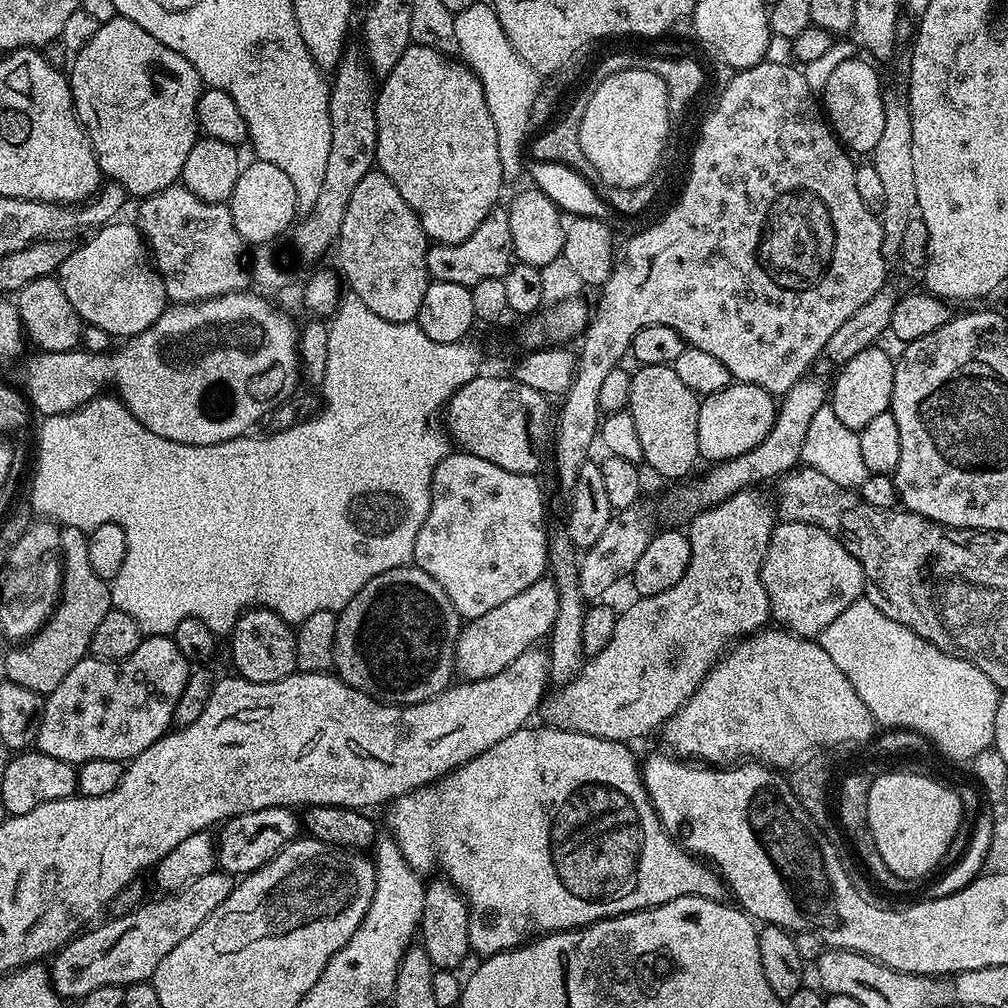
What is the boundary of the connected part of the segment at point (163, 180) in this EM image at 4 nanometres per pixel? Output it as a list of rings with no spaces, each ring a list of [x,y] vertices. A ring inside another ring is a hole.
[[[115,16],[95,31],[81,46],[70,71],[76,116],[92,143],[101,173],[111,183],[122,185],[129,197],[153,196],[179,181],[186,157],[196,145],[196,103],[202,91],[200,75],[182,54],[170,50],[170,46],[162,46],[154,34],[146,34],[138,22],[130,22],[124,16]]]

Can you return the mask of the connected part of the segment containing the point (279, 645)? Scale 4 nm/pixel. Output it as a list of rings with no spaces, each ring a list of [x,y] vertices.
[[[249,608],[240,613],[230,633],[232,664],[237,673],[250,682],[278,682],[297,671],[296,634],[293,625],[268,608]]]

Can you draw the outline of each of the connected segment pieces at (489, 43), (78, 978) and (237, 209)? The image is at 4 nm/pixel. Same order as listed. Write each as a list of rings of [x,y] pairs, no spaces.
[[[478,2],[455,13],[455,17],[459,55],[463,63],[480,77],[482,90],[486,94],[486,106],[490,106],[490,118],[494,118],[494,134],[498,134],[498,158],[505,177],[512,178],[526,168],[524,135],[530,132],[531,106],[538,97],[542,77],[526,63],[518,50],[514,50],[514,46],[510,46],[510,38],[506,38],[506,30],[502,30],[502,22],[498,22],[498,14],[491,3]]]
[[[214,870],[210,874],[202,874],[202,878],[190,882],[177,892],[161,895],[161,900],[156,900],[153,904],[137,906],[120,914],[117,920],[108,920],[105,924],[97,923],[81,932],[79,936],[72,937],[58,953],[58,991],[61,997],[65,1001],[79,1002],[86,994],[90,994],[90,990],[98,990],[98,986],[127,986],[151,981],[158,962],[162,962],[162,958],[166,958],[166,954],[170,954],[170,950],[174,950],[178,942],[190,938],[190,934],[194,934],[194,930],[198,930],[198,926],[202,926],[202,922],[206,922],[206,918],[210,918],[210,914],[218,910],[218,906],[222,906],[226,898],[230,898],[233,887],[233,877],[227,872]]]
[[[253,159],[251,163],[245,163],[241,167],[240,177],[232,191],[230,207],[234,228],[249,245],[268,246],[273,243],[271,240],[275,236],[282,235],[284,231],[287,233],[297,219],[298,205],[294,185],[282,170],[278,170],[278,166],[270,166],[270,162],[258,159]]]

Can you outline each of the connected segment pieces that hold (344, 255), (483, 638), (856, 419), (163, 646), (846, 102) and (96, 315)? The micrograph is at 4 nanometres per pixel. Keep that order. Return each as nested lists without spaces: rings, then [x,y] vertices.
[[[373,170],[358,182],[354,194],[350,194],[350,202],[346,206],[346,214],[342,218],[342,230],[338,241],[340,248],[340,272],[347,291],[352,292],[378,318],[386,318],[386,322],[398,322],[399,324],[413,323],[422,306],[422,294],[426,294],[430,277],[428,275],[428,250],[430,241],[428,235],[422,230],[419,218],[410,210],[406,198],[398,194],[398,186],[386,178],[386,174],[379,170]]]
[[[541,578],[534,586],[526,586],[522,594],[510,598],[510,602],[502,602],[502,606],[494,606],[494,610],[482,614],[482,618],[467,621],[460,629],[460,637],[456,643],[456,671],[465,681],[481,680],[487,676],[498,674],[514,662],[514,658],[527,650],[537,647],[540,639],[547,637],[554,626],[554,618],[558,618],[558,590],[556,582],[551,578]]]
[[[871,346],[858,351],[858,354],[838,368],[836,381],[830,384],[830,407],[845,426],[862,429],[866,422],[892,407],[896,360],[886,349],[878,347]]]
[[[171,635],[149,636],[124,660],[98,660],[85,658],[58,682],[55,690],[47,693],[42,714],[42,726],[38,726],[35,751],[50,754],[62,762],[79,766],[94,758],[110,758],[127,762],[133,760],[142,750],[154,746],[158,738],[167,736],[173,727],[174,706],[182,698],[182,686],[186,686],[190,661],[178,650]]]
[[[855,58],[835,67],[834,74],[827,79],[822,91],[822,108],[826,119],[836,133],[836,139],[852,154],[870,154],[874,146],[878,146],[878,138],[882,138],[882,129],[886,126],[886,92],[880,89],[880,76],[871,68],[873,65],[864,60]]]
[[[113,222],[95,229],[93,240],[84,245],[73,247],[73,250],[62,262],[58,279],[62,290],[66,290],[66,298],[70,298],[70,306],[78,310],[80,319],[85,325],[93,324],[106,330],[114,338],[127,338],[142,334],[169,307],[168,291],[164,288],[164,278],[156,271],[150,249],[137,225]]]

